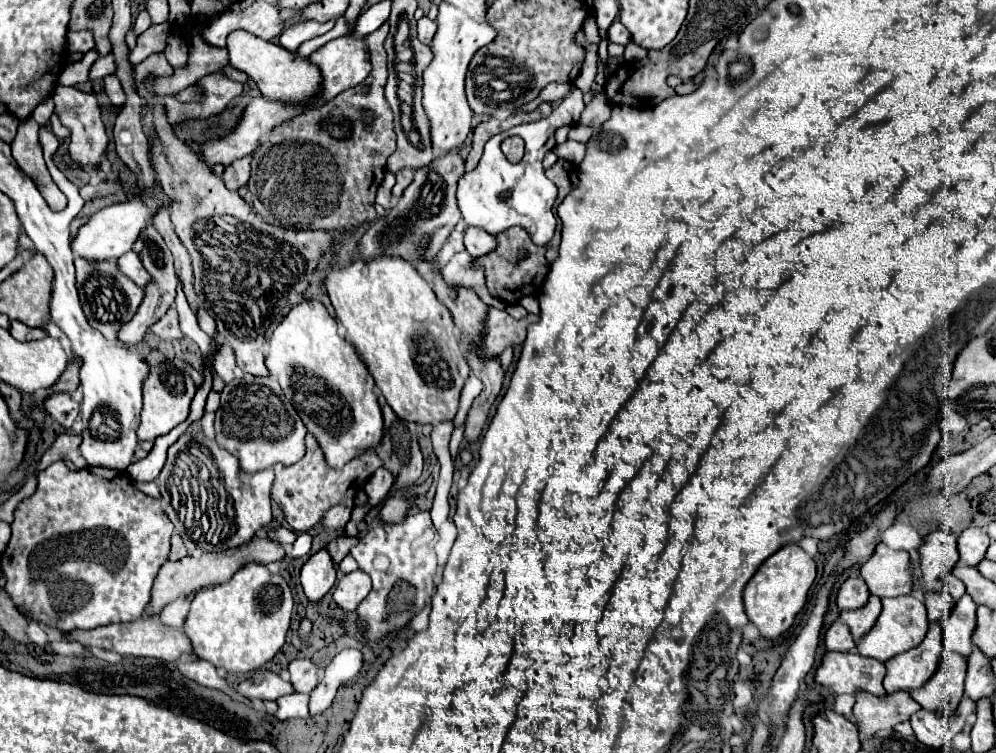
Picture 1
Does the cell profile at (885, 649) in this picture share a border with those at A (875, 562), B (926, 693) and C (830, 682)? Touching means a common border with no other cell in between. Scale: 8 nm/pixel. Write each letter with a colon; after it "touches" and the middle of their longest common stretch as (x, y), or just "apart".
A: touches (895, 596)
B: apart
C: touches (868, 656)

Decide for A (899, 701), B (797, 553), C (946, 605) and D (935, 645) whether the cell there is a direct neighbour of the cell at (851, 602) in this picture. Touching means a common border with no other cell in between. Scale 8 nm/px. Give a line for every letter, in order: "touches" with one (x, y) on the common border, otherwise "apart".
A: apart
B: apart
C: apart
D: apart

